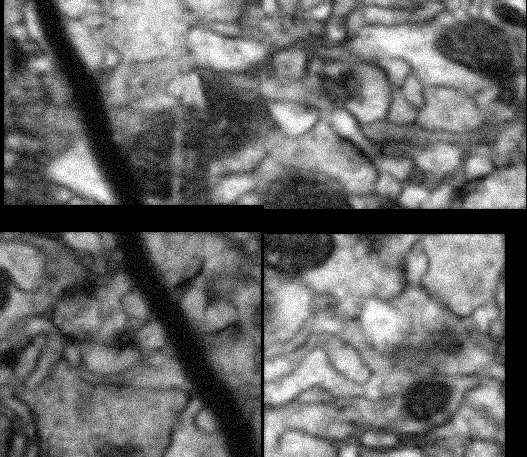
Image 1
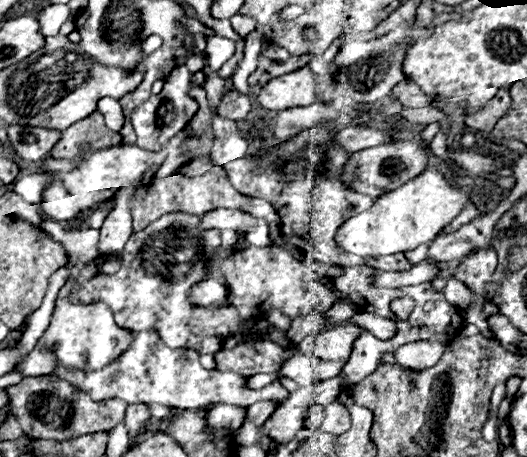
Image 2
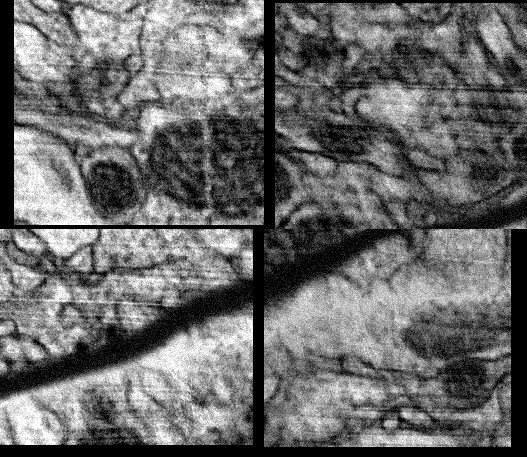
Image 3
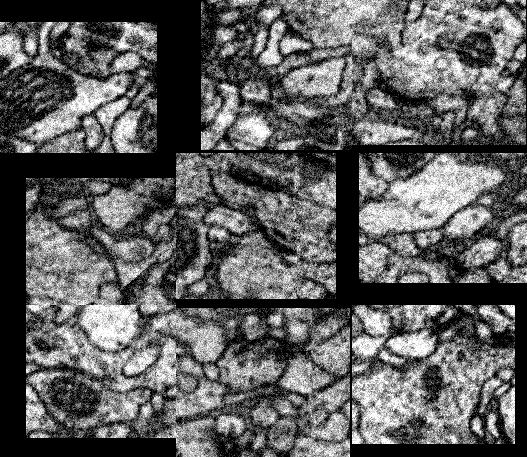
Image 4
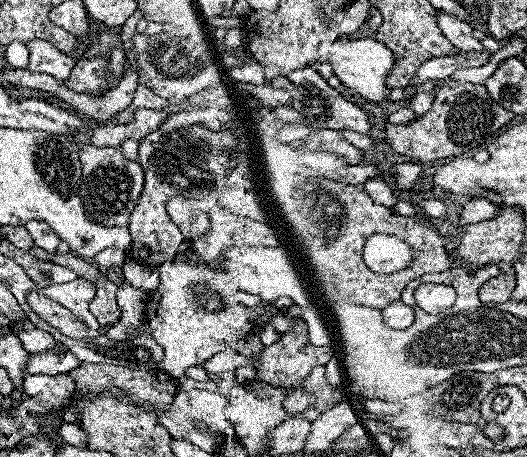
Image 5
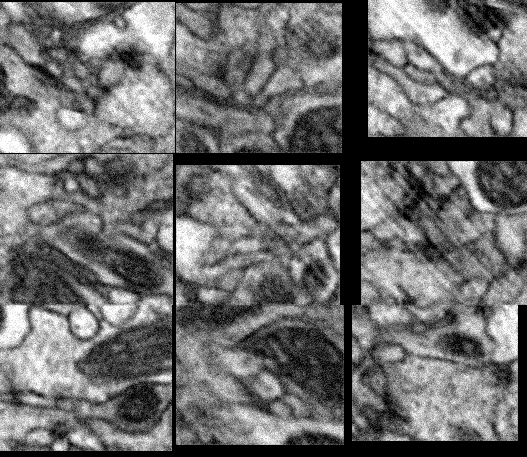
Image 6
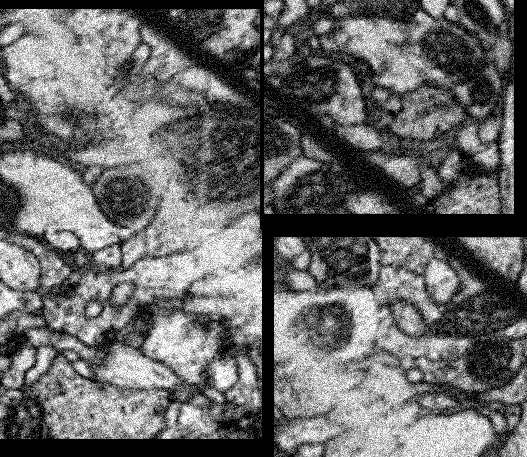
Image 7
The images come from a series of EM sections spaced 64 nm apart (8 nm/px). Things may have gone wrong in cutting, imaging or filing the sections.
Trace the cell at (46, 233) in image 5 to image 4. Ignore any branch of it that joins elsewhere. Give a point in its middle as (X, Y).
(463, 226)

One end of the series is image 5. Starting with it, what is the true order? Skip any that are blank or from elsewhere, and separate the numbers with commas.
5, 6, 3, 7, 1, 4, 2

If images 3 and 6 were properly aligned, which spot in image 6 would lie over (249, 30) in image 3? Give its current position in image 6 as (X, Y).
(48, 166)

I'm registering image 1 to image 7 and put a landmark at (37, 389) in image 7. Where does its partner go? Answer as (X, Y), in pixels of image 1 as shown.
(35, 397)

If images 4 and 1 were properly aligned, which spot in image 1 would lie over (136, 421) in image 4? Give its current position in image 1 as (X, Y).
(353, 428)

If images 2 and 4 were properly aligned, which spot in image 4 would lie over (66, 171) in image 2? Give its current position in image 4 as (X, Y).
(90, 192)

